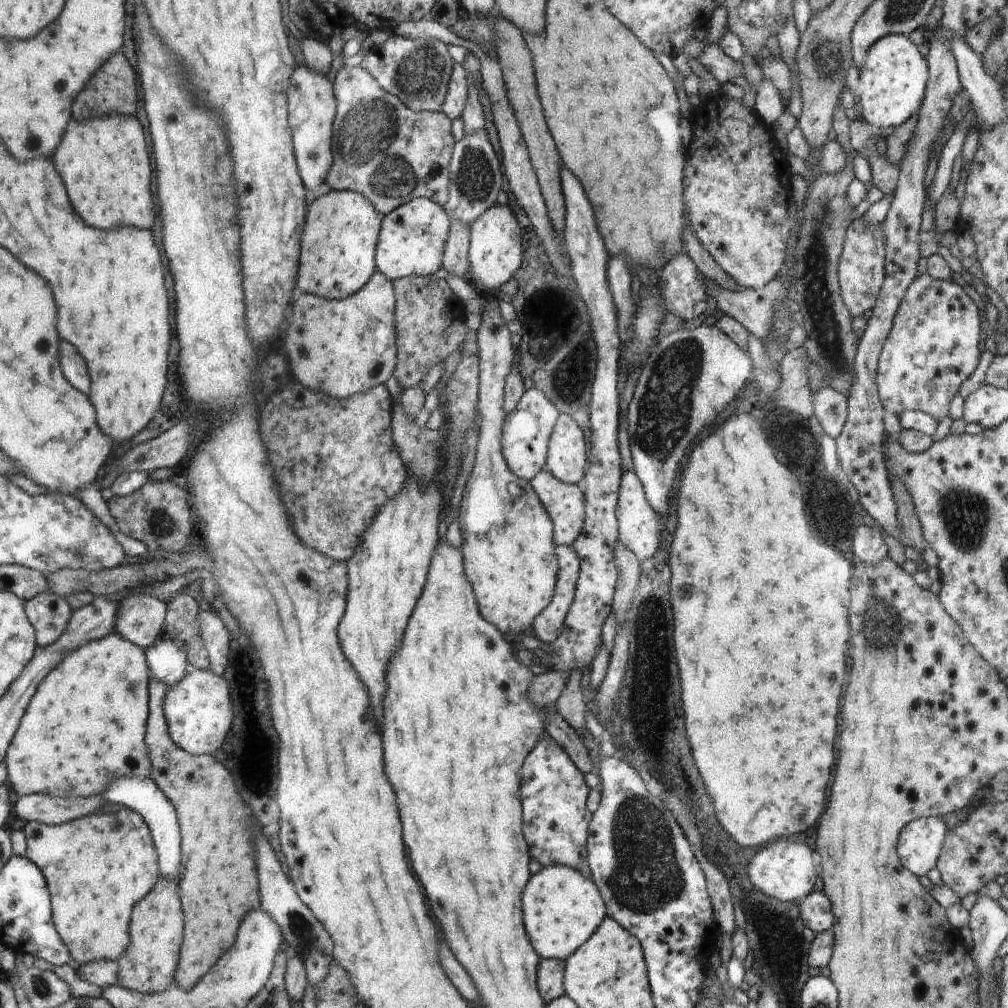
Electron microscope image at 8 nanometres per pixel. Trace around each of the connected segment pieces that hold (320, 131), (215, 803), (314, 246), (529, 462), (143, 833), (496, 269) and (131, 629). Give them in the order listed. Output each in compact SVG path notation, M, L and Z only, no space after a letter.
M304 65L293 73L289 90L294 156L298 158L298 168L302 168L302 180L306 180L306 188L312 192L325 182L333 166L332 134L337 115L336 89L330 74L314 71Z
M153 680L150 684L151 687L151 716L149 721L149 732L146 742L148 748L150 748L150 758L152 759L152 779L164 790L164 793L168 796L170 802L176 806L178 817L180 818L180 826L182 826L182 837L184 840L184 868L182 868L182 902L185 908L185 944L181 953L181 967L177 974L177 983L186 990L196 988L199 983L206 977L208 972L212 971L212 968L225 956L232 948L234 944L238 943L238 932L240 931L241 924L245 920L245 916L252 911L252 908L261 907L261 896L258 896L258 880L256 880L256 866L254 866L254 856L252 856L252 844L250 844L250 828L252 828L252 822L255 824L255 820L252 820L252 816L248 814L248 806L242 801L240 794L238 793L238 786L236 786L236 780L234 780L234 774L228 770L226 764L222 764L216 756L213 755L193 755L182 749L180 745L176 744L173 740L172 734L170 734L170 726L168 723L168 716L166 715L166 700L170 693L170 686L164 684L164 682L158 682Z
M331 189L324 196L312 198L302 228L302 272L298 272L298 288L330 301L345 300L361 291L377 270L374 250L380 243L382 224L377 209L361 193Z
M532 388L525 390L518 405L505 414L504 437L501 444L509 469L523 480L532 481L542 470L552 430L560 416L546 394Z
M122 808L106 815L90 814L62 825L30 821L24 831L29 841L27 856L47 875L54 902L54 920L62 938L69 945L73 958L80 966L96 960L119 962L132 943L134 906L138 902L142 903L161 878L157 844L145 817L136 811Z
M496 203L490 206L482 216L478 216L476 221L469 226L469 254L470 264L469 280L480 295L484 295L486 290L500 290L500 286L516 274L522 264L523 249L521 230L512 214L509 206L501 206Z
M146 589L134 590L122 601L116 631L146 650L165 632L169 604L151 596Z

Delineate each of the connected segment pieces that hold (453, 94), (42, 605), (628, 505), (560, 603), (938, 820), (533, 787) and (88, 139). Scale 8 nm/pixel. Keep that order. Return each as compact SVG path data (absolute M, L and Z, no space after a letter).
M455 63L450 82L448 82L446 98L441 106L441 112L449 117L450 120L456 120L462 116L466 98L468 98L468 72L461 64Z
M44 592L25 602L29 620L37 629L39 647L48 648L69 631L75 611L67 597Z
M632 470L621 476L622 500L617 500L618 528L622 528L622 544L634 552L638 561L657 555L660 526L648 504L645 488Z
M556 546L556 556L560 564L560 575L556 582L556 592L550 604L534 618L531 633L543 643L552 644L558 639L565 624L568 608L574 600L574 590L580 573L580 560L571 546Z
M941 817L918 818L913 822L906 832L901 832L902 844L898 844L897 854L910 873L924 878L924 874L937 867L945 846L946 824Z
M547 735L538 738L533 751L528 752L525 764L522 764L521 805L524 817L524 836L525 841L528 842L530 856L543 867L556 864L579 871L582 863L586 861L586 856L589 855L588 840L591 822L591 814L586 809L589 790L584 773L570 760L567 751Z
M102 116L88 122L72 120L70 128L54 156L54 162L58 172L62 172L66 186L70 184L70 196L86 218L86 222L100 230L114 230L122 224L132 224L140 228L152 228L156 222L156 200L152 192L152 158L150 158L148 140L144 134L144 126L136 116Z

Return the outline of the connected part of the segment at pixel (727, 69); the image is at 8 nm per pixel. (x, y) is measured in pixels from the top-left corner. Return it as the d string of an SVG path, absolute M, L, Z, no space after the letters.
M707 44L697 60L721 85L730 82L734 77L744 76L742 62L726 56L717 44Z

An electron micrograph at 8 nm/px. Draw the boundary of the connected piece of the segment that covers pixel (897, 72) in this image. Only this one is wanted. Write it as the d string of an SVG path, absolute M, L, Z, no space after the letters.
M904 34L887 35L870 48L862 64L856 102L862 106L862 118L878 128L904 124L922 104L924 88L928 87L928 66L920 52Z

